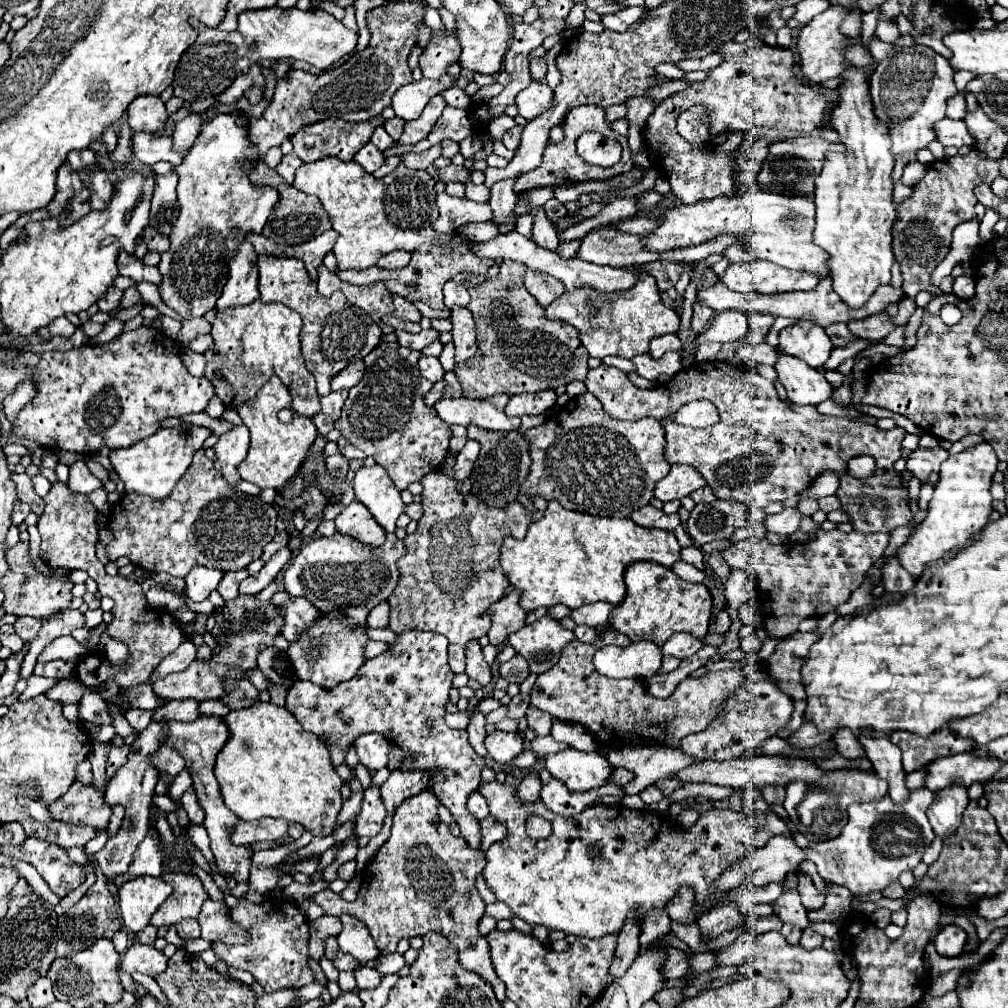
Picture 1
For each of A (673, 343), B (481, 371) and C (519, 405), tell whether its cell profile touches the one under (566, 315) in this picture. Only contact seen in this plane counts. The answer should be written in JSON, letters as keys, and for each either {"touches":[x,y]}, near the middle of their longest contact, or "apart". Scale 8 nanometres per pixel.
{"A":{"touches":[658,336]},"B":{"touches":[571,326]},"C":"apart"}

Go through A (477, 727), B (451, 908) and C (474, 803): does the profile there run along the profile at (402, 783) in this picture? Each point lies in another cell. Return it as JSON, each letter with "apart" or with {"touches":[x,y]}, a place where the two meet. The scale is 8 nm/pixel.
{"A":"apart","B":{"touches":[407,798]},"C":"apart"}

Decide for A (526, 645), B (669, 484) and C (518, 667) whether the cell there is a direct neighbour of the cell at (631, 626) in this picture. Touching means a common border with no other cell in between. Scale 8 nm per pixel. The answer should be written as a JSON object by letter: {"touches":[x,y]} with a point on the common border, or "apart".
{"A":"apart","B":"apart","C":"apart"}

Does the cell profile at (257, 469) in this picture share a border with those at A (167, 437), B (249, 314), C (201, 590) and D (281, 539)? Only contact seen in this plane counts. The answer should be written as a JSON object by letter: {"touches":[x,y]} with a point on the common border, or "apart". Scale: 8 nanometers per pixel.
{"A":"apart","B":{"touches":[264,384]},"C":"apart","D":"apart"}

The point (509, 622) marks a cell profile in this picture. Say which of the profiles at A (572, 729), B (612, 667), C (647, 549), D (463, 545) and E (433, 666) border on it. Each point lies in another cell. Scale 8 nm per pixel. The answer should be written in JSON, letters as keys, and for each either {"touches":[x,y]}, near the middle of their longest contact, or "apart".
{"A":"apart","B":"apart","C":{"touches":[519,599]},"D":{"touches":[489,613]},"E":"apart"}

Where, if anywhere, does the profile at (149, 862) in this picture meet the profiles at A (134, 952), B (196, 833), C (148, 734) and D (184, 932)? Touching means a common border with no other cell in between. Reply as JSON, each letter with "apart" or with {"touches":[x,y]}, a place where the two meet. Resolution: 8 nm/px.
{"A":"apart","B":"apart","C":{"touches":[136,848]},"D":"apart"}

